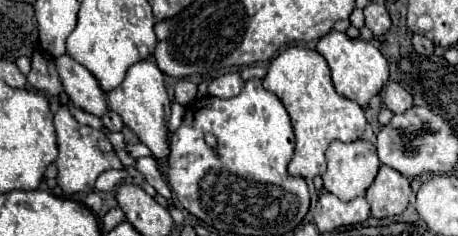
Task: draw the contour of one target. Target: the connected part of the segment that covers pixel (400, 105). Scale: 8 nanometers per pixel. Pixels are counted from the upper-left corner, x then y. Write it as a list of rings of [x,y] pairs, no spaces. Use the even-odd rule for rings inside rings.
[[[388,82],[380,96],[382,96],[382,104],[390,108],[394,114],[400,114],[412,108],[412,96],[398,82]]]

